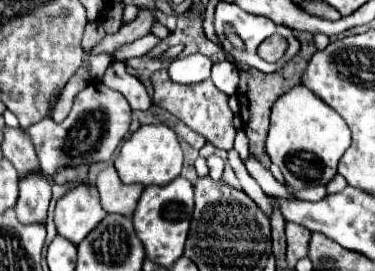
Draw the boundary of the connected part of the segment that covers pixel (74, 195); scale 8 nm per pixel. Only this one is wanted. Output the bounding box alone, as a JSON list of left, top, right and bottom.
[54,183,106,245]

